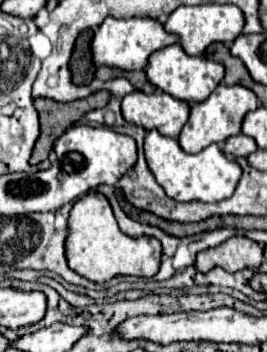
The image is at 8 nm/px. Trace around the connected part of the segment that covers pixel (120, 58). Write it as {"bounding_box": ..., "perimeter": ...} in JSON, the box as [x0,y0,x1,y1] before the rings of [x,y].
{"bounding_box":[91,18,179,70],"perimeter":[[[105,18],[103,24],[95,30],[93,40],[91,40],[93,64],[121,68],[121,70],[143,70],[151,52],[177,44],[177,40],[179,38],[175,34],[169,34],[163,30],[161,22],[151,20],[151,18],[129,18],[129,20]]]}

